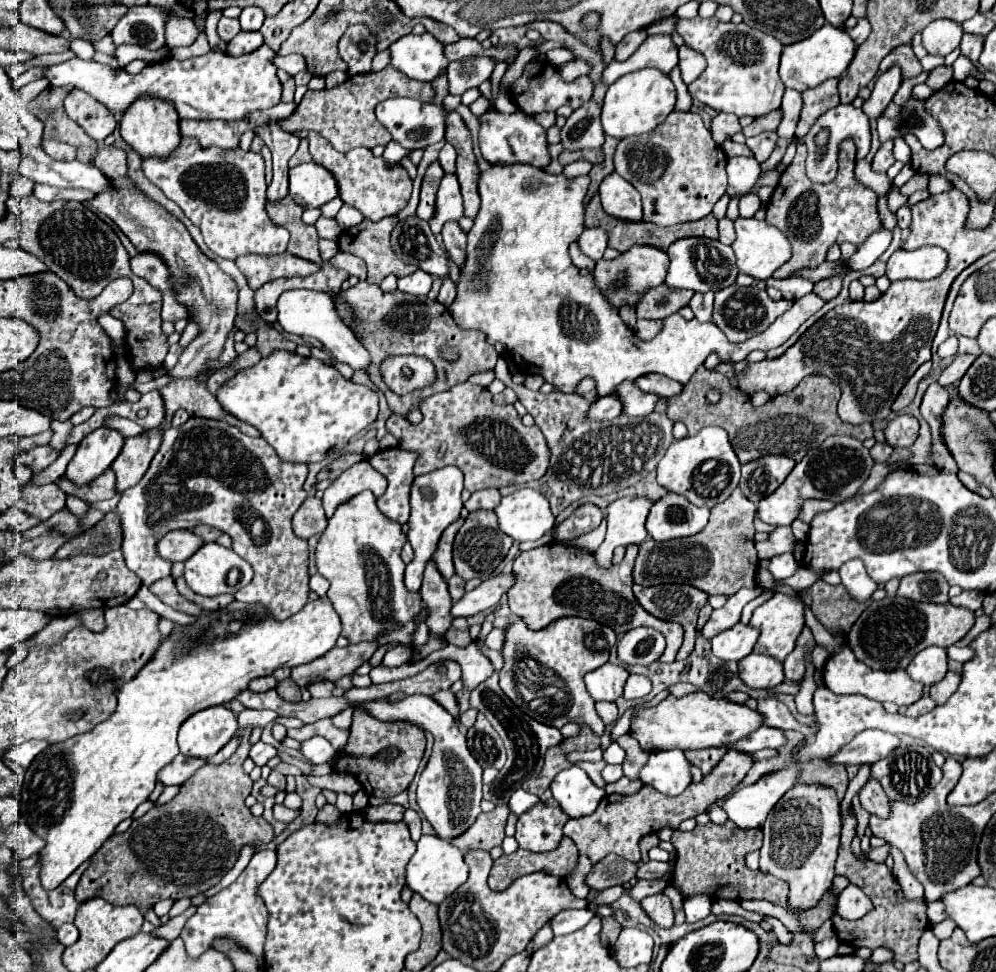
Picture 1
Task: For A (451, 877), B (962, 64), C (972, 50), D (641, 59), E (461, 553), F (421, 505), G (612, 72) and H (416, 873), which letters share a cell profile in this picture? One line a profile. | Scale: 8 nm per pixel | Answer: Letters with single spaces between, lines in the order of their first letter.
A H
B
C
D G
E
F

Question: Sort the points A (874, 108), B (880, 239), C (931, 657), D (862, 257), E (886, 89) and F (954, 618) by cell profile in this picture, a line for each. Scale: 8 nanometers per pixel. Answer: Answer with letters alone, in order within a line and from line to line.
A E
B D
C
F

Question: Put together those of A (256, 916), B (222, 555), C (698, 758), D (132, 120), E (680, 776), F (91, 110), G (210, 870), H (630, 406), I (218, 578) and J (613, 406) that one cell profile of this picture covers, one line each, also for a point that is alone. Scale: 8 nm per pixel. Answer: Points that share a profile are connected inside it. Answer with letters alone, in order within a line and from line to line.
A
B I
C
D
E
F
G
H
J

